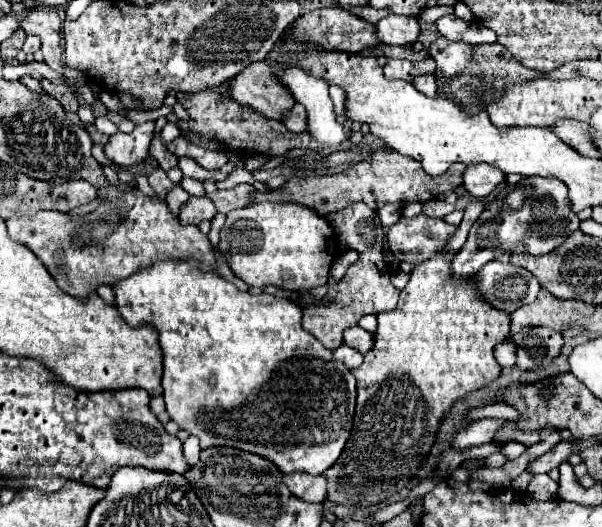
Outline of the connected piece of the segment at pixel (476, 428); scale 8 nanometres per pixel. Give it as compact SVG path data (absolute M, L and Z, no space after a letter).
M484 418L484 420L476 420L472 422L468 428L460 430L454 438L454 444L452 448L462 452L462 450L468 450L472 446L482 446L486 442L492 442L496 430L502 426L504 420L490 420L490 418Z

